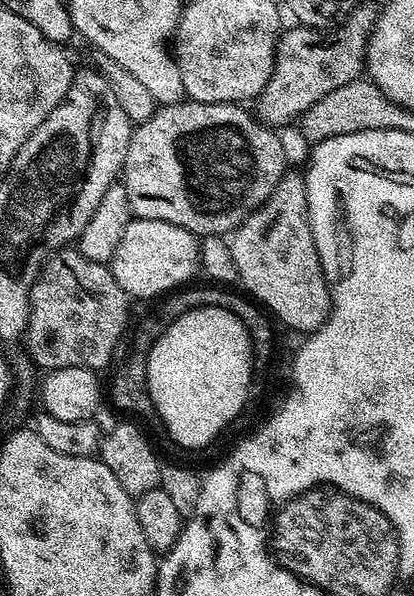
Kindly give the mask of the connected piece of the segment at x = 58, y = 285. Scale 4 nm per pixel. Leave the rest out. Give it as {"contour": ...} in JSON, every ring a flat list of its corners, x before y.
{"contour":[[67,248,46,259,38,279,30,290,30,315,26,325,24,343,29,361,35,367,49,372,60,368,84,368,95,372,102,369,114,358,114,349,126,330,126,317,130,314,131,299,116,284,109,265,88,260,76,248]]}

